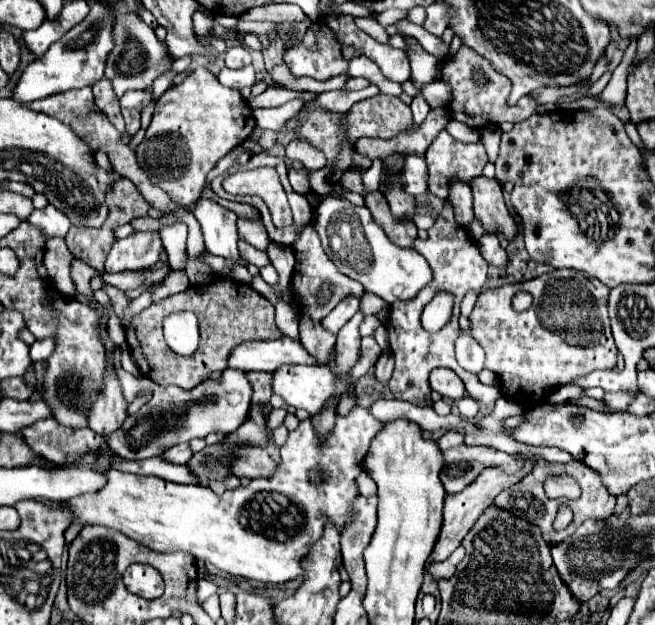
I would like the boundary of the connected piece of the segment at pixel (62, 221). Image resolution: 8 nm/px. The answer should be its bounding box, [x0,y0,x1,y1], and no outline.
[28,204,70,238]

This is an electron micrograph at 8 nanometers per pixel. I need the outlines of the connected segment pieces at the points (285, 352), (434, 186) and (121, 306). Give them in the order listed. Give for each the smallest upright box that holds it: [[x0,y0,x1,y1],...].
[[228,336,316,372],[425,130,488,200],[102,284,132,318]]

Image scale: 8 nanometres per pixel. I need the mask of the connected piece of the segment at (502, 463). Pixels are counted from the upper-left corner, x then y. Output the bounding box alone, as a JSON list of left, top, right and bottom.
[440,446,524,494]

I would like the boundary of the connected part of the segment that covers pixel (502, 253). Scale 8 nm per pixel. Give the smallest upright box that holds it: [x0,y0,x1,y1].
[478,234,508,268]

